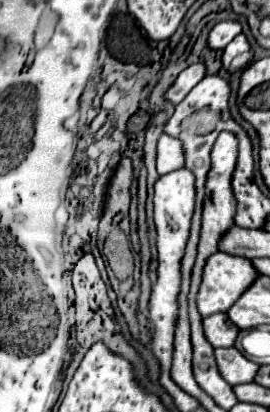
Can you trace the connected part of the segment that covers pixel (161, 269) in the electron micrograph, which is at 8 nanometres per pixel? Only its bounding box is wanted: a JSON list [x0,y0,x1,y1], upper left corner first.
[149,171,195,391]

